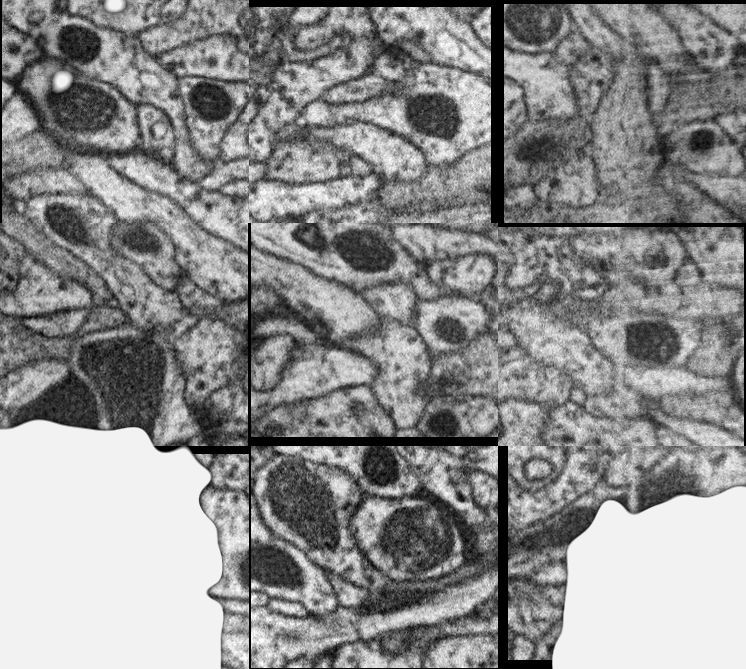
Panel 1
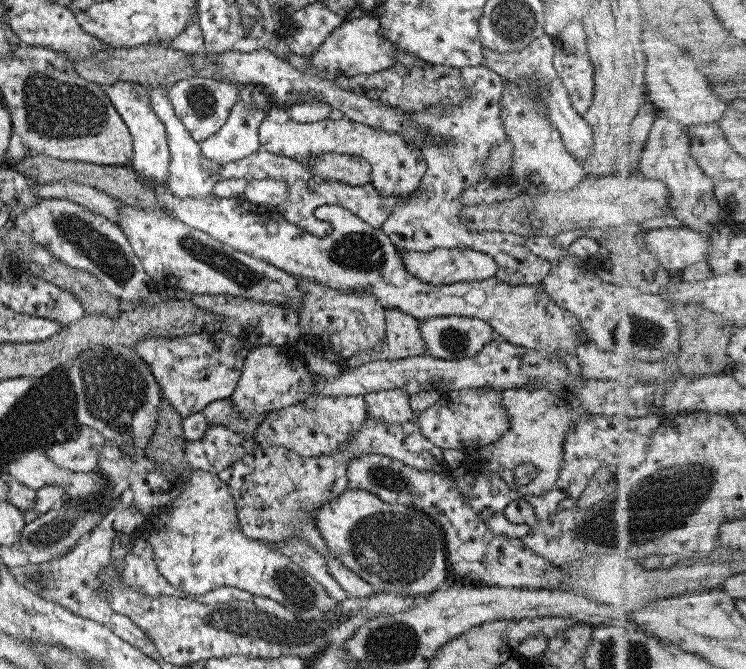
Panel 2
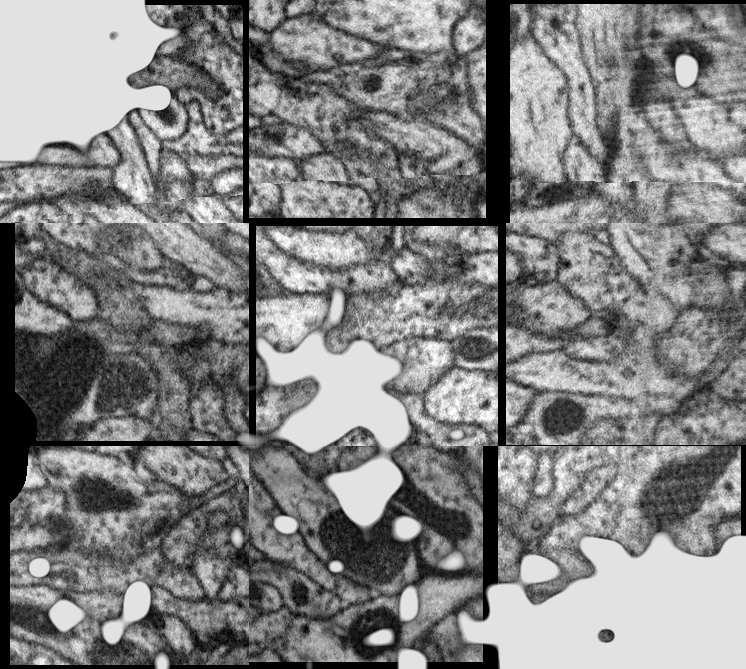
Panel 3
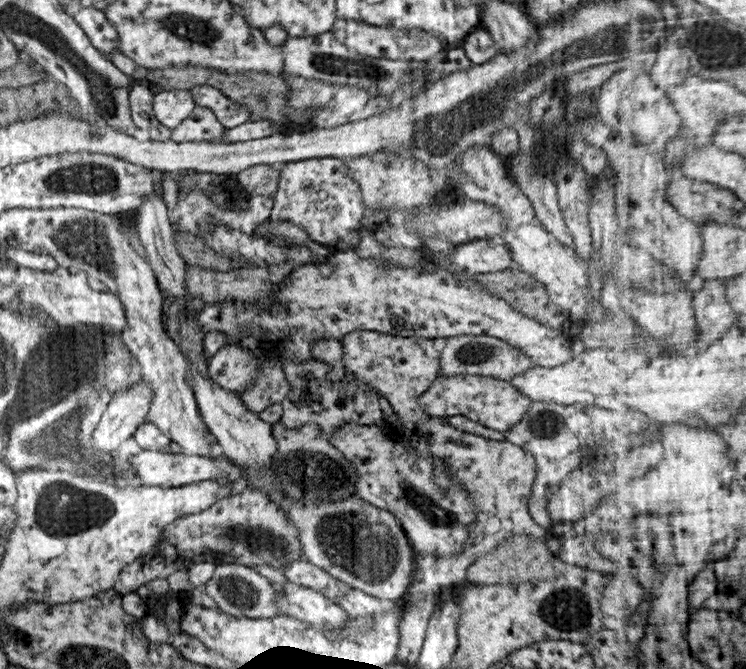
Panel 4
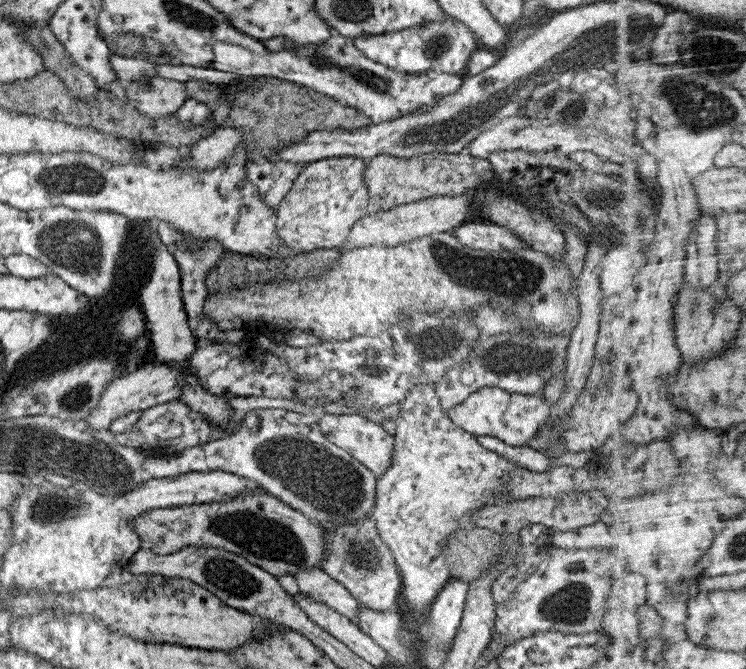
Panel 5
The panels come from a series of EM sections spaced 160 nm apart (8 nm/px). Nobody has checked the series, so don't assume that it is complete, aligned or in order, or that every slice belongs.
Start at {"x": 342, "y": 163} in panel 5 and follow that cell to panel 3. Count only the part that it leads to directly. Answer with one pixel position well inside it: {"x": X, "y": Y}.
{"x": 309, "y": 194}

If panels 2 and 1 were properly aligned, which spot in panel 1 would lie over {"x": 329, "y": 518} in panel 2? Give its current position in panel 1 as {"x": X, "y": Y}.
{"x": 331, "y": 516}

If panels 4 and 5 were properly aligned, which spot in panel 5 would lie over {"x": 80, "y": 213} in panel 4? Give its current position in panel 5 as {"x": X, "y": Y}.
{"x": 72, "y": 216}

